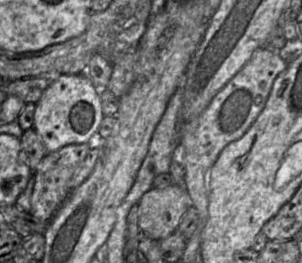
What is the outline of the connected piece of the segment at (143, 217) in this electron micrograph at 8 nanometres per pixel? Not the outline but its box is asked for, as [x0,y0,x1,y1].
[138,183,191,241]

